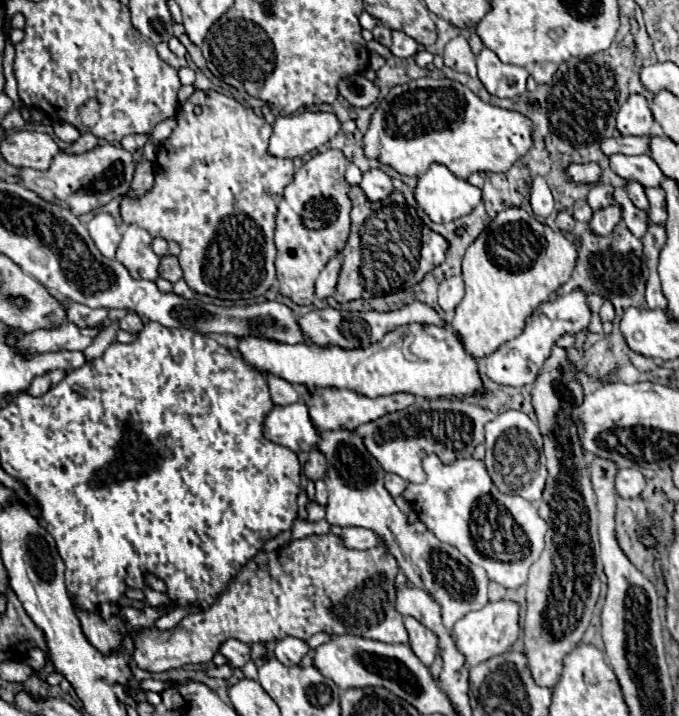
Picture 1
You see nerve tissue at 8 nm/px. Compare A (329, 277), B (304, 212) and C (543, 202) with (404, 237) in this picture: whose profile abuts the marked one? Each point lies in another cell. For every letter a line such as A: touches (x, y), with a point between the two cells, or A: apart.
A: touches (338, 275)
B: touches (349, 219)
C: apart

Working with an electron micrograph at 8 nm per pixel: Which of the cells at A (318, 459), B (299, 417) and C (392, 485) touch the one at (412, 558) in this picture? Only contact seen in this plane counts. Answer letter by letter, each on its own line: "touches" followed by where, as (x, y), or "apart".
A: touches (325, 459)
B: touches (319, 440)
C: touches (385, 486)

